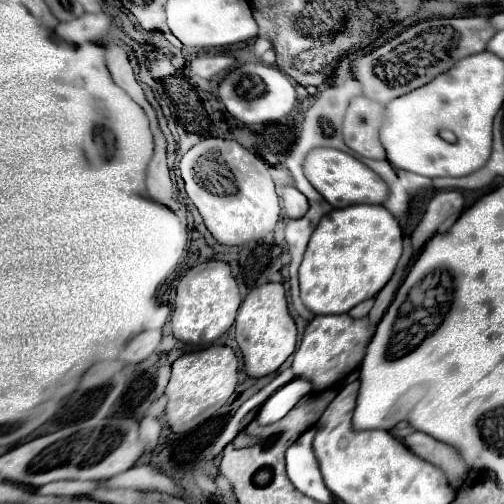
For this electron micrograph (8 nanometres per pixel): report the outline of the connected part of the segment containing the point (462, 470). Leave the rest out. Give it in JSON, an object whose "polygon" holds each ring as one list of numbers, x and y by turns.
{"polygon":[[420,431,408,435,406,445,424,461,430,461,432,465,440,467,448,475,448,481,454,489,458,489,462,485,464,475,466,475,466,463,454,447,440,443,434,437,420,433]]}

